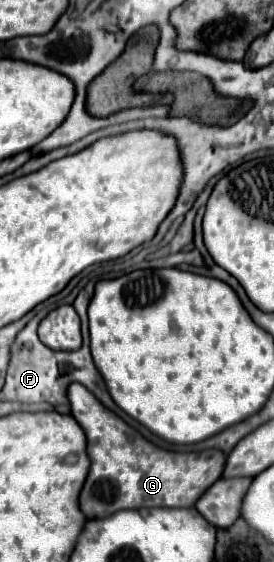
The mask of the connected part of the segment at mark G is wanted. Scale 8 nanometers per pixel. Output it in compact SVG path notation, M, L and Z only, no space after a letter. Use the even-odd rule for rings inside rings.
M81 383L69 387L71 415L87 433L91 471L81 491L81 511L87 519L109 517L121 509L141 507L193 507L197 499L221 477L227 455L219 449L199 453L173 453L149 443L119 415L109 411Z

